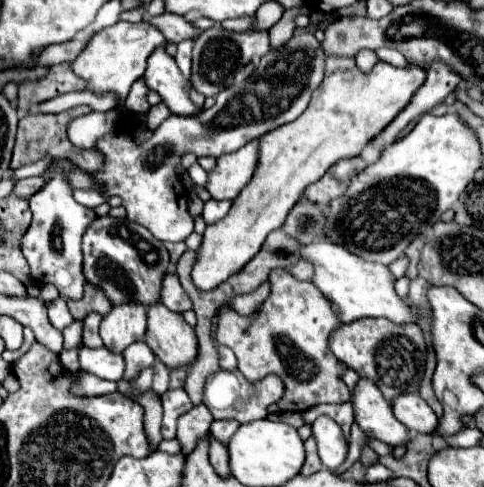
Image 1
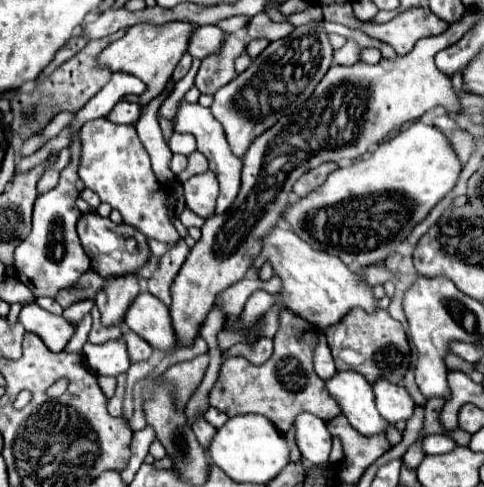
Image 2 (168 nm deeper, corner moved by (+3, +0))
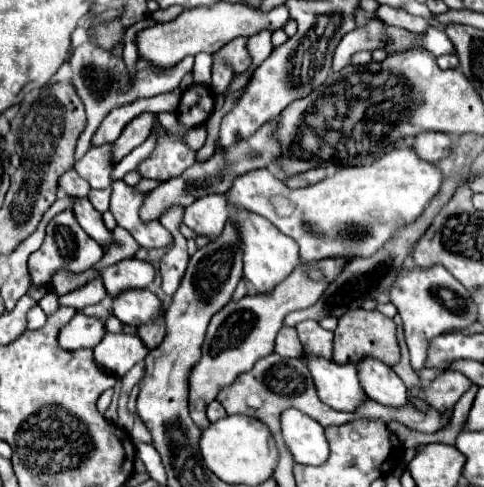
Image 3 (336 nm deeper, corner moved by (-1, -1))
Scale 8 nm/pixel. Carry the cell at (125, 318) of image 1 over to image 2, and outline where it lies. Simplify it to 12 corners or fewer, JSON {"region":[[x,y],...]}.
{"region":[[137,275],[109,279],[95,297],[105,327],[123,325]]}

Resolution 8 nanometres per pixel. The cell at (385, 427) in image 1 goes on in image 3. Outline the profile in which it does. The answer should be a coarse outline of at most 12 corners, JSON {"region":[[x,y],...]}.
{"region":[[305,356],[317,396],[339,412],[367,398],[353,364]]}

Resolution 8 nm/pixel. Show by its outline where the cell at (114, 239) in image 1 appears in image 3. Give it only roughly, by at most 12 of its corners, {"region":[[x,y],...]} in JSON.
{"region":[[73,198],[79,226],[103,248],[111,244],[111,232],[89,198]]}

